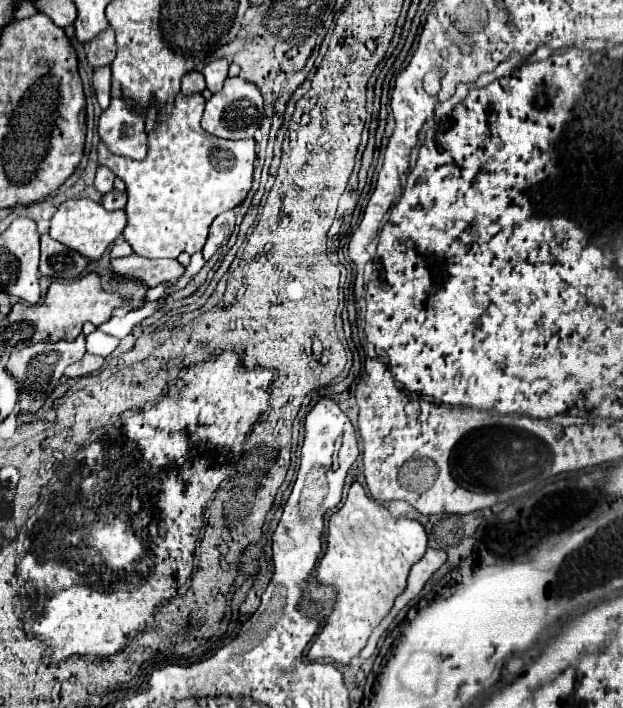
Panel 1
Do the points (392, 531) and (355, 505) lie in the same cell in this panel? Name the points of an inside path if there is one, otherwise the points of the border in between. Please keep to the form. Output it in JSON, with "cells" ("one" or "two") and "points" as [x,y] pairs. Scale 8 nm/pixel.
{"cells":"one","points":[[372,511]]}

